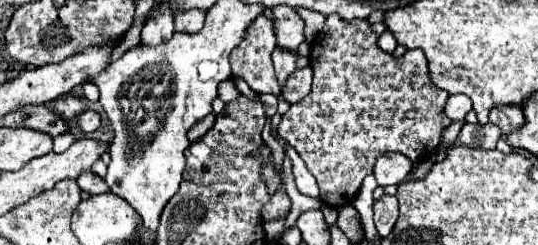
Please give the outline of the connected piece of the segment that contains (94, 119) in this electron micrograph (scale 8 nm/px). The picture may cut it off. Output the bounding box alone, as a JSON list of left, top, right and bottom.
[77,110,101,134]

